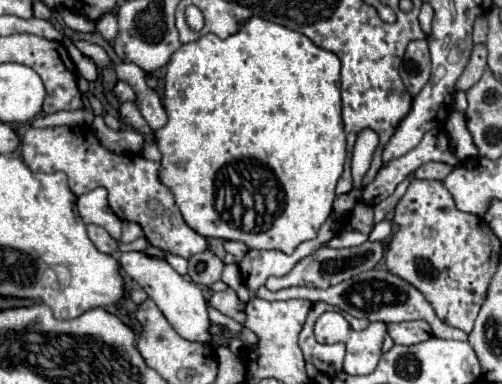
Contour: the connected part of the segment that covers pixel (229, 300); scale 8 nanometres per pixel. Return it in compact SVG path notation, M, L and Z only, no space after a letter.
M226 288L224 292L214 292L208 300L208 306L216 308L218 312L234 318L236 322L244 322L244 310L240 312L240 302L238 302L238 296L232 288Z

